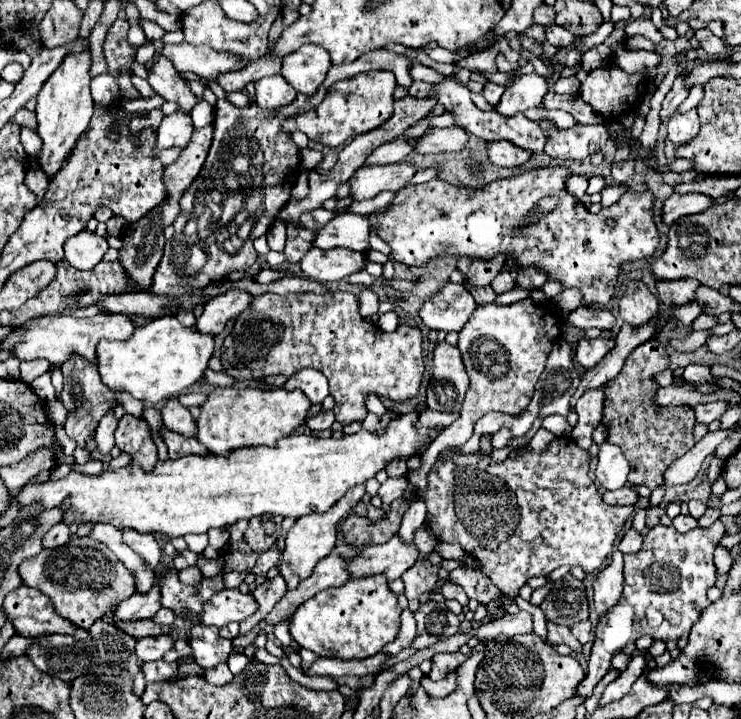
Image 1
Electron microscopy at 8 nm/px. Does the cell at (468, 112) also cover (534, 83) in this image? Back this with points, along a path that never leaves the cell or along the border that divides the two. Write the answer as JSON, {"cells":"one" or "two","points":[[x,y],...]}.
{"cells":"two","points":[[496,109],[497,112],[499,112],[499,114],[502,114],[506,117],[511,117],[517,115],[518,113],[523,113]]}

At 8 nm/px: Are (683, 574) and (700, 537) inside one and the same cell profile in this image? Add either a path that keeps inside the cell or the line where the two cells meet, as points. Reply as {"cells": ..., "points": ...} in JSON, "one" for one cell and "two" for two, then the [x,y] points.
{"cells":"one","points":[[692,554]]}

